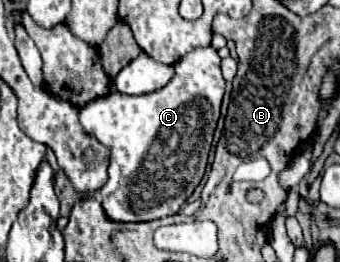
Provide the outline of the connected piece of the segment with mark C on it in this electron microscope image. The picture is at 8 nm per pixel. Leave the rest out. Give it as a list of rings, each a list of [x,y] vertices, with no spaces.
[[[195,48],[175,64],[175,76],[165,88],[143,96],[125,96],[115,92],[83,106],[79,114],[83,132],[109,148],[109,180],[101,188],[101,204],[111,220],[141,222],[175,214],[201,182],[225,92],[219,62],[221,58],[215,48]]]

